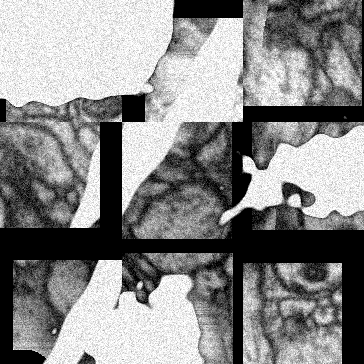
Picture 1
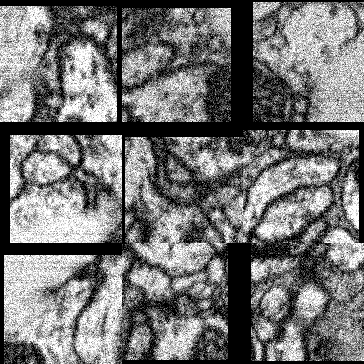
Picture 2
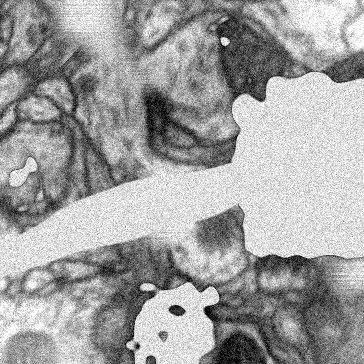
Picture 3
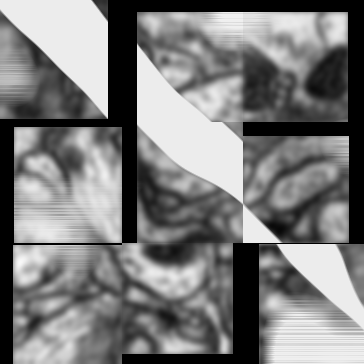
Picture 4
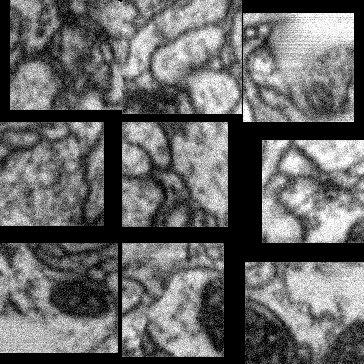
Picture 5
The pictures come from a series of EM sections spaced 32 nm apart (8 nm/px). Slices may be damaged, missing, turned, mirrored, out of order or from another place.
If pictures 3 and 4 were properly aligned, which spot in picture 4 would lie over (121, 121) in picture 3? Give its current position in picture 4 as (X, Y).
(117, 203)

